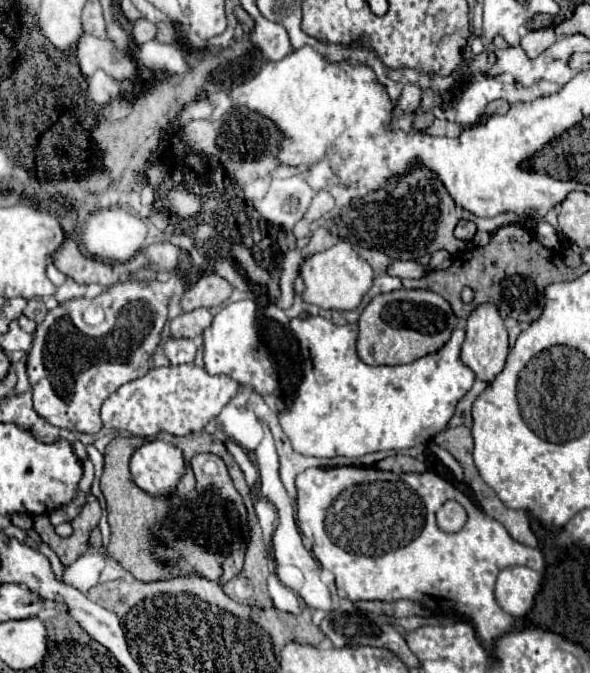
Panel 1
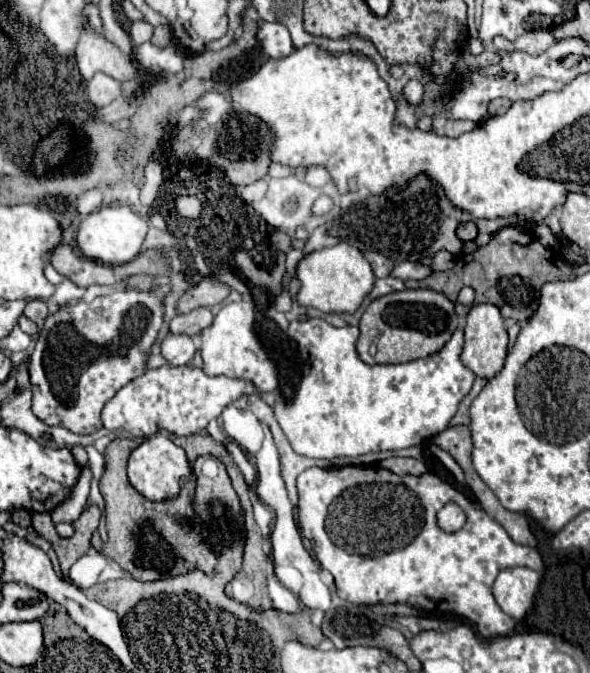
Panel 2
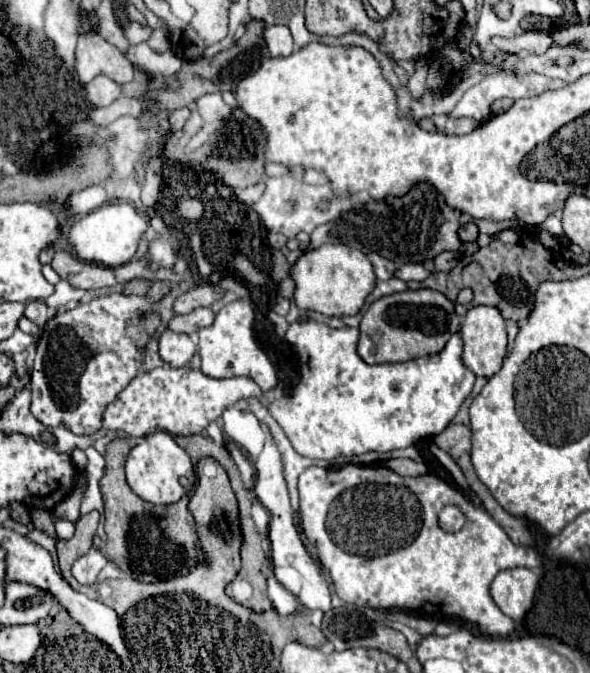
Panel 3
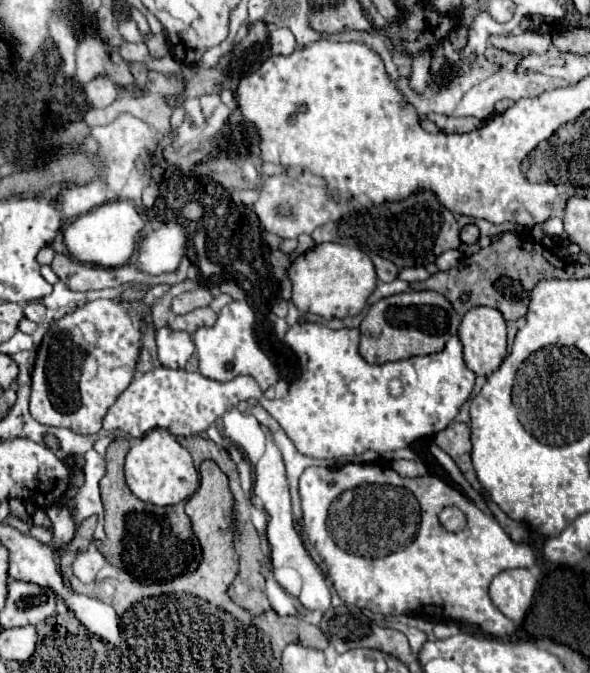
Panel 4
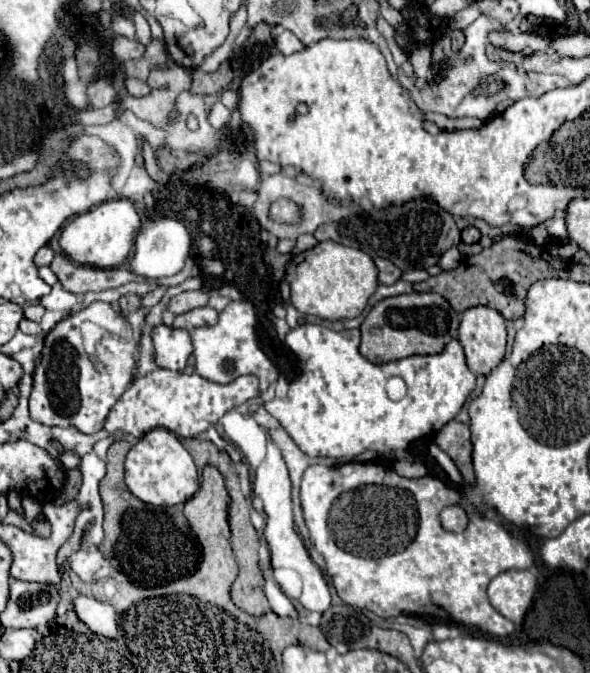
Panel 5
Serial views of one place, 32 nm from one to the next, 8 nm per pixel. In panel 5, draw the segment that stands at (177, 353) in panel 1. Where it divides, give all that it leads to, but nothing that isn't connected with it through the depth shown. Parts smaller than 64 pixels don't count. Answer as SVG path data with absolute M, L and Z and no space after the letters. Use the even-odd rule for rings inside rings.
M162 324L154 328L152 338L154 338L158 366L168 370L184 370L186 360L194 350L190 334L186 330L176 330Z

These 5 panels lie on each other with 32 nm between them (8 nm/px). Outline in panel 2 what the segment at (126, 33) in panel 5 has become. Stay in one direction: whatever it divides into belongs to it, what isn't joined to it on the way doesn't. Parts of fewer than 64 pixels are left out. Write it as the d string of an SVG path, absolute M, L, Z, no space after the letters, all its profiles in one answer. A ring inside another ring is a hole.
M140 20L140 22L132 22L132 26L130 26L130 40L132 40L132 44L134 46L138 46L138 44L142 44L142 42L148 42L150 38L152 38L152 34L154 34L154 28L146 22L146 20Z

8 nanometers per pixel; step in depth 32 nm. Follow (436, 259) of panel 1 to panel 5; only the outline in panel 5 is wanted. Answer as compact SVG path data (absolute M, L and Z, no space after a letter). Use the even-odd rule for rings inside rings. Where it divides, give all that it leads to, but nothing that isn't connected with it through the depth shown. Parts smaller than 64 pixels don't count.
M450 248L448 252L444 252L444 254L440 256L438 266L440 266L442 270L452 270L452 268L458 266L458 262L460 262L460 252L458 252L456 248Z

